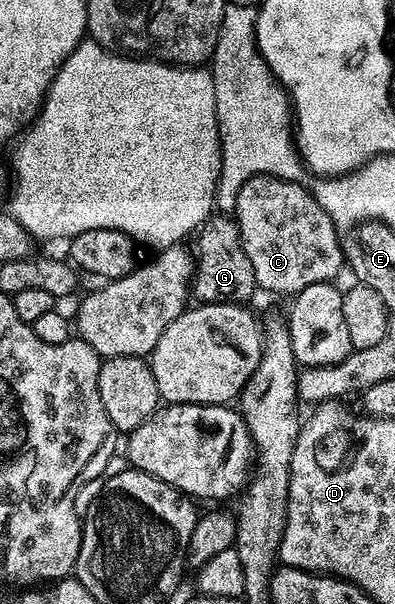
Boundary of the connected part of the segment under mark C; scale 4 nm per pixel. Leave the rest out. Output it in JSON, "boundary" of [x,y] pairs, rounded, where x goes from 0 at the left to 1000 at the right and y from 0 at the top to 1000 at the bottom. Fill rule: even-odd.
{"boundary":[[[641,290],[605,313],[595,361],[610,387],[610,409],[635,432],[646,465],[666,483],[694,482],[701,488],[754,488],[777,472],[843,469],[863,442],[876,440],[873,417],[863,412],[858,379],[838,359],[808,339],[790,315],[762,300],[709,296],[694,290]]]}

